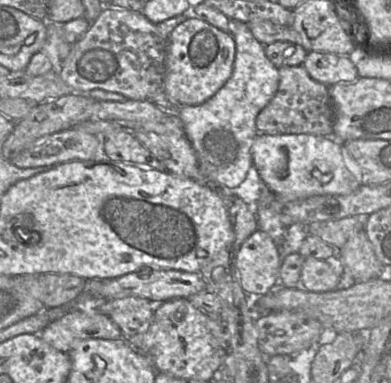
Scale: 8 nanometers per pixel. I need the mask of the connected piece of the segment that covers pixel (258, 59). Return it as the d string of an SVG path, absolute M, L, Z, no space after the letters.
M229 19L229 33L236 44L230 78L211 98L199 105L176 109L185 135L195 150L204 181L221 192L235 191L251 168L256 171L251 147L257 136L256 118L275 96L279 86L278 69L264 52L264 46L252 34L247 23Z

